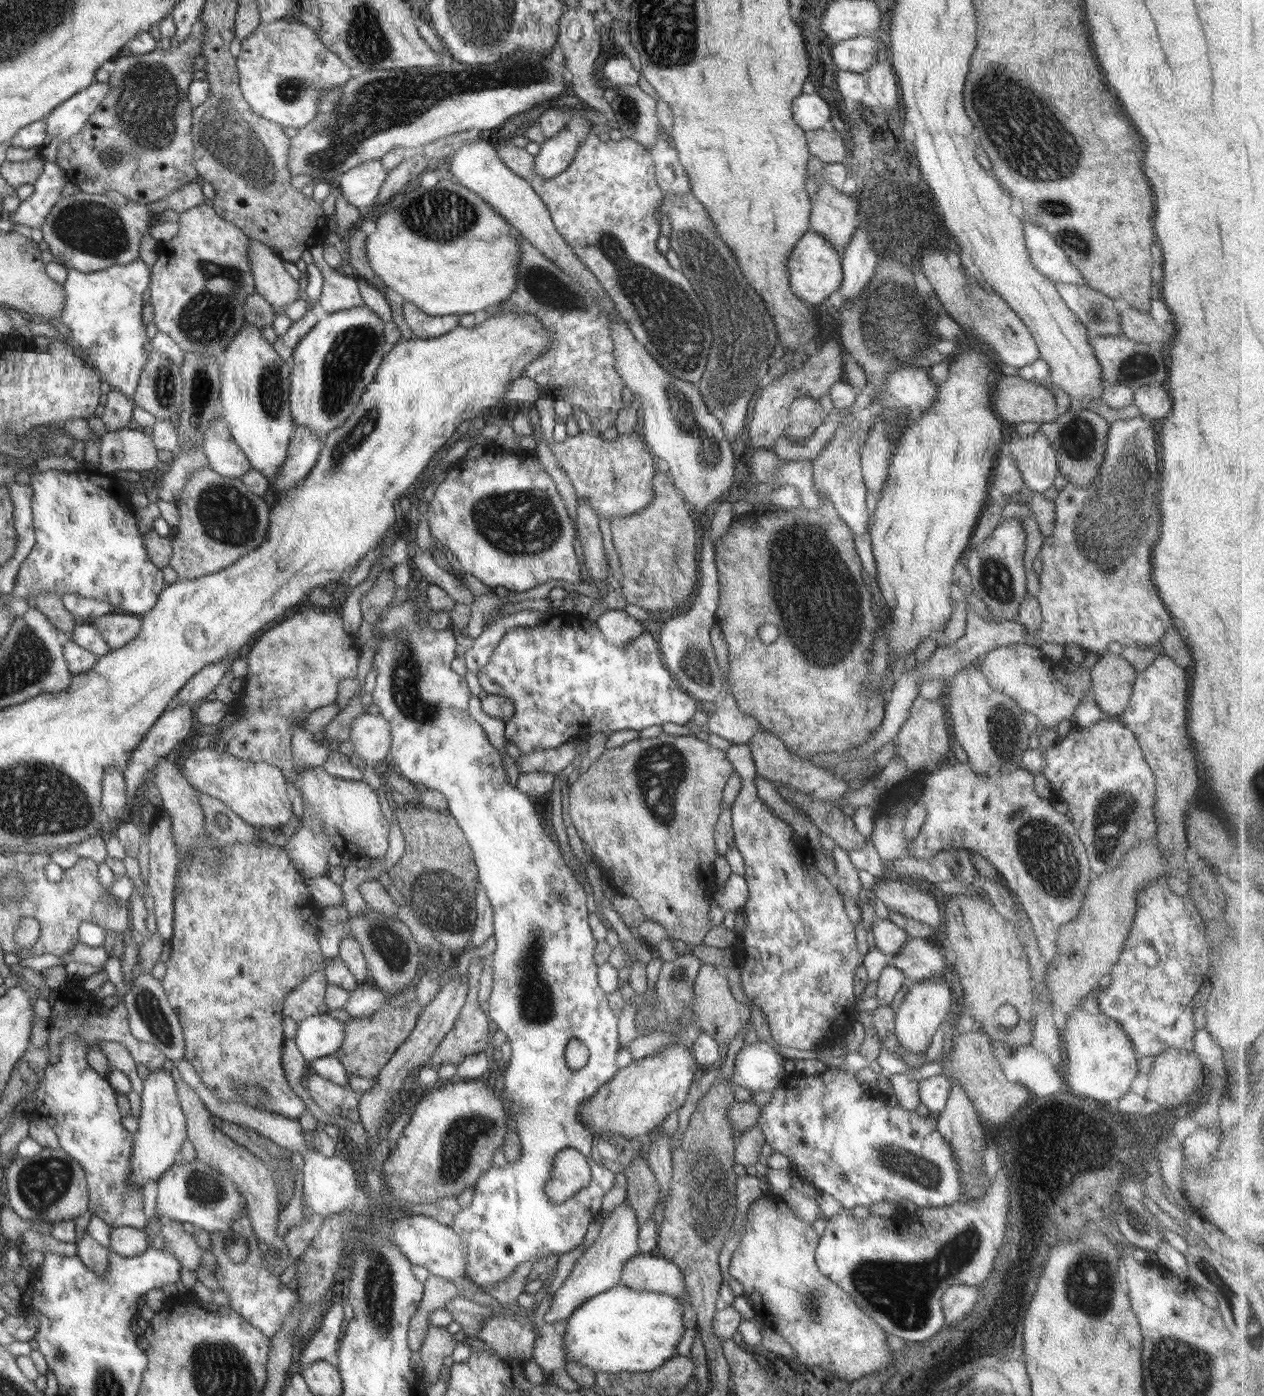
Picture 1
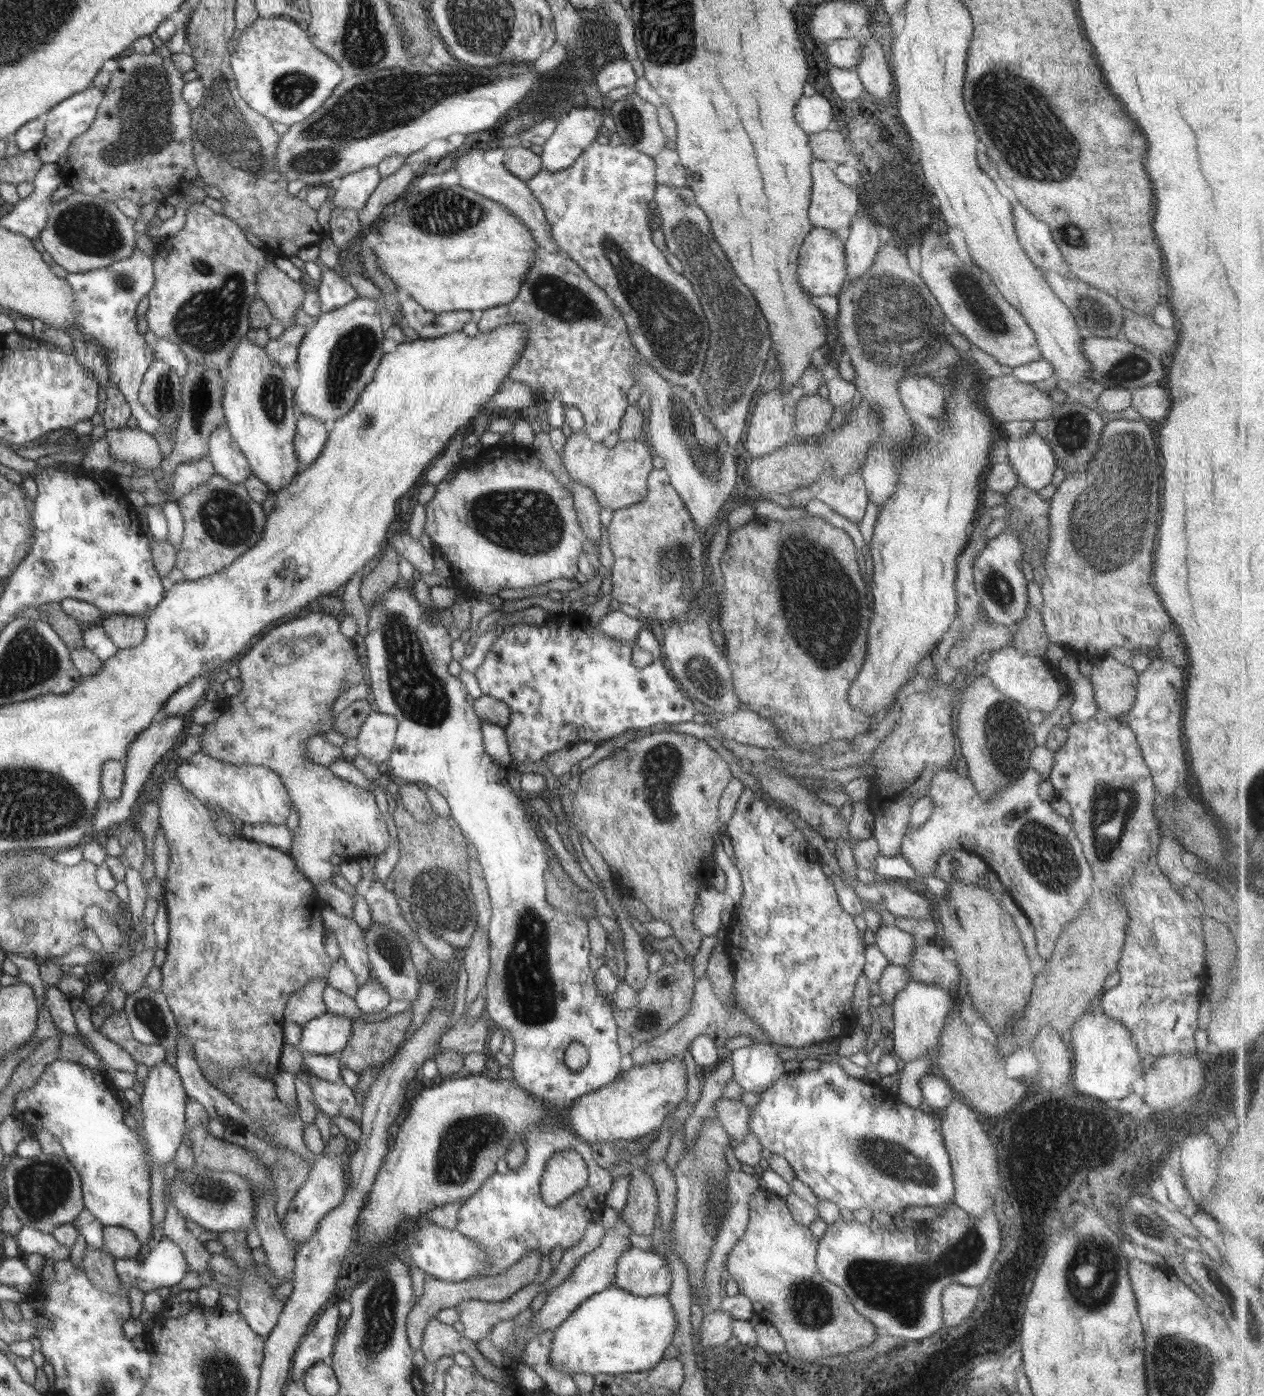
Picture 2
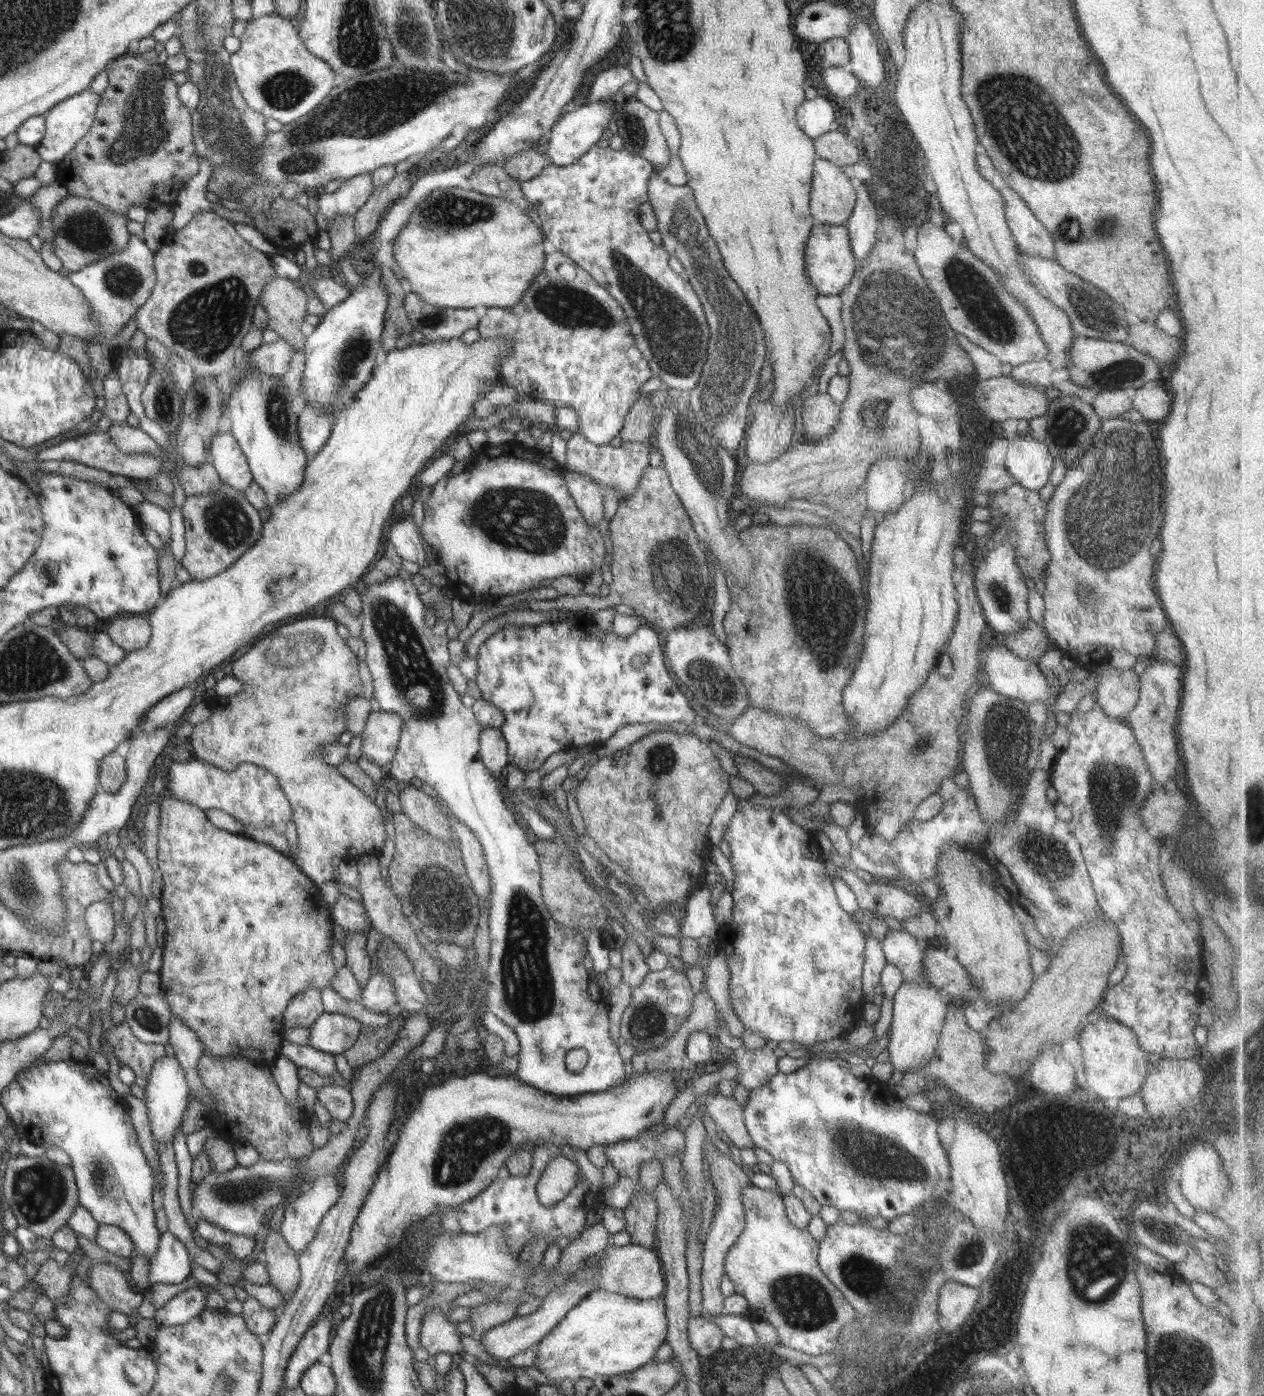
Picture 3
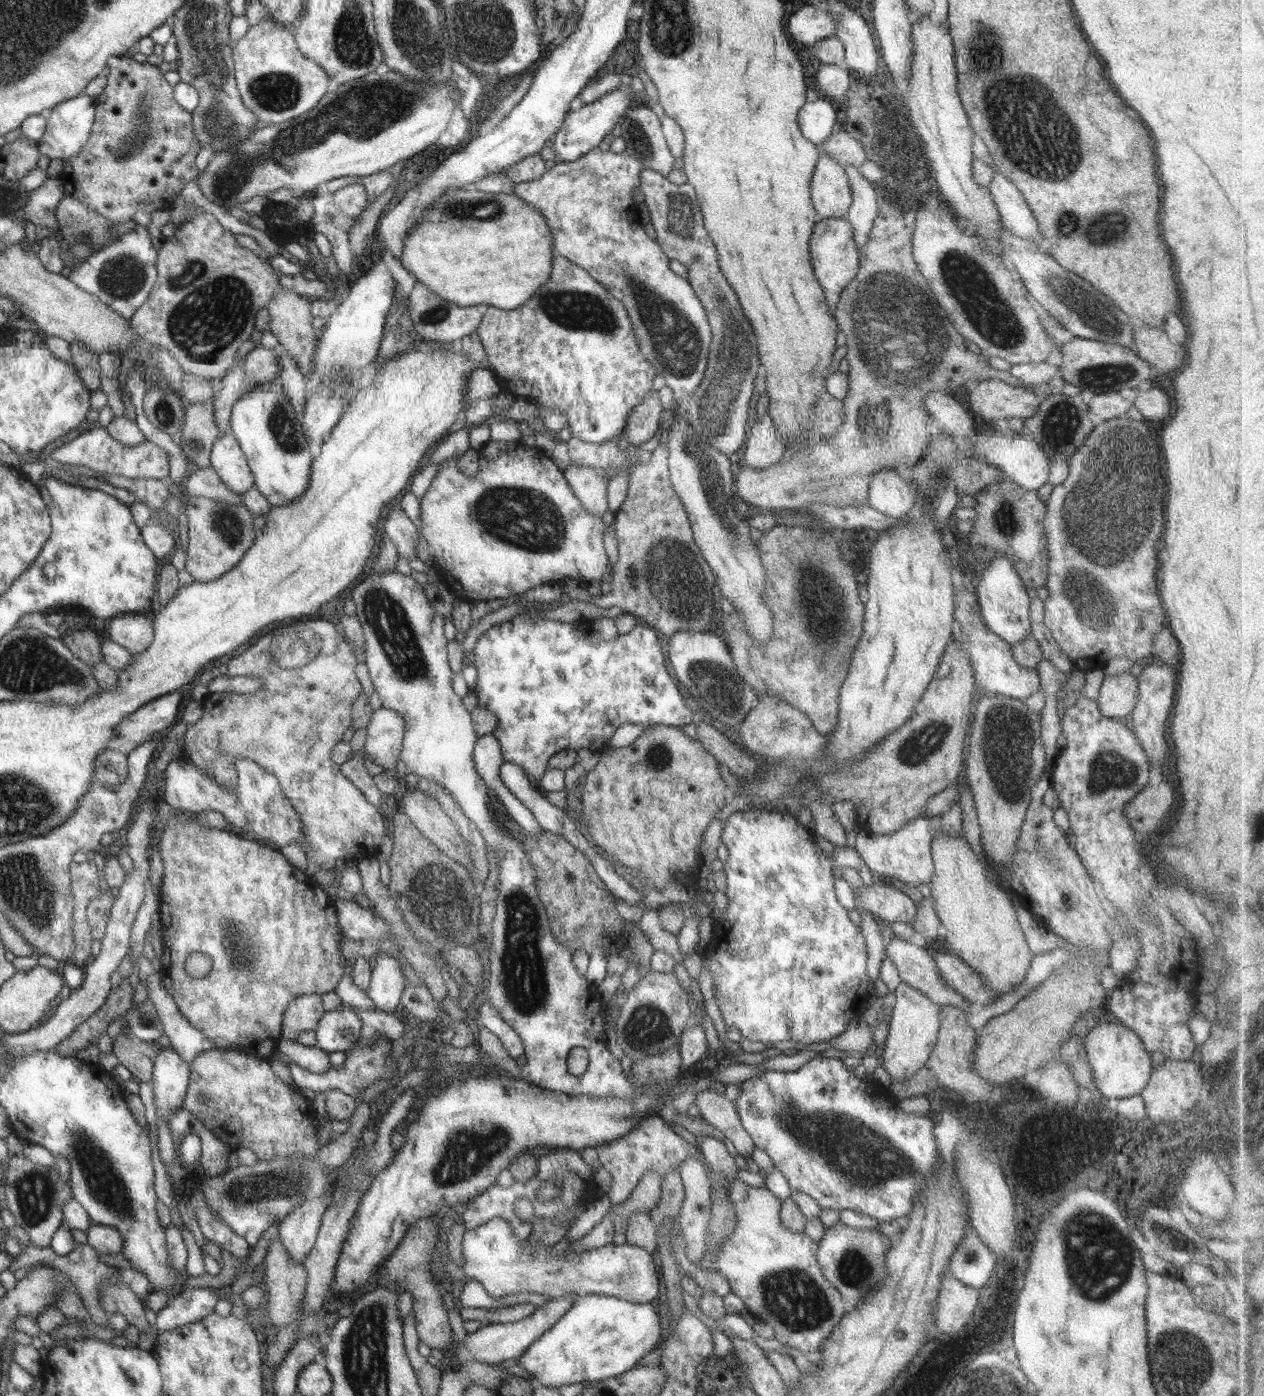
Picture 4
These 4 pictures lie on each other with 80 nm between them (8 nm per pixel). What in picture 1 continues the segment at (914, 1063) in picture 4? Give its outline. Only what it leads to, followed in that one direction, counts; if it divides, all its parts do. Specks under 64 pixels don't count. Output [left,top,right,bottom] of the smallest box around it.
[894,979,954,1055]

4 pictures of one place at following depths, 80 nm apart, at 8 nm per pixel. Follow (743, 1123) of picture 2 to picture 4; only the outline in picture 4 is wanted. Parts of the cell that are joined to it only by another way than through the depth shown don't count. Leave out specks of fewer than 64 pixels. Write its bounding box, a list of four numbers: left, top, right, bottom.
[694,1089,755,1156]

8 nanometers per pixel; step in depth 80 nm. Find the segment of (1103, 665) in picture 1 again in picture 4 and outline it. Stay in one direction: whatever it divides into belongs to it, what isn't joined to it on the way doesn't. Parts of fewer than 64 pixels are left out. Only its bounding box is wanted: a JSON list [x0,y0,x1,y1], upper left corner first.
[1095,671,1139,720]

